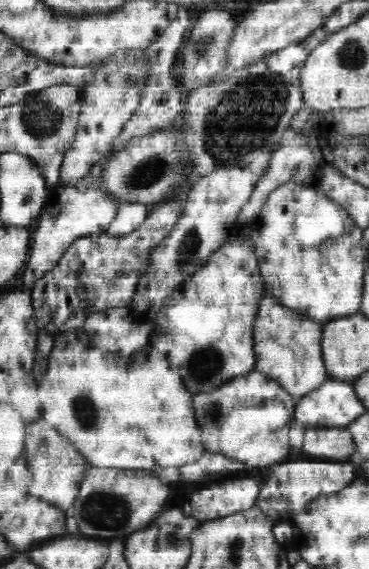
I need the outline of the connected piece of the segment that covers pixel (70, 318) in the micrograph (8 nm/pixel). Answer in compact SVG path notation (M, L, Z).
M182 191L170 201L160 202L147 215L144 223L128 235L110 237L106 231L99 231L78 237L64 252L56 267L31 285L32 305L40 339L32 375L38 383L42 383L46 375L48 355L60 334L82 326L92 313L123 306L133 298L142 272L149 267L151 252L172 231L186 201L187 193Z

